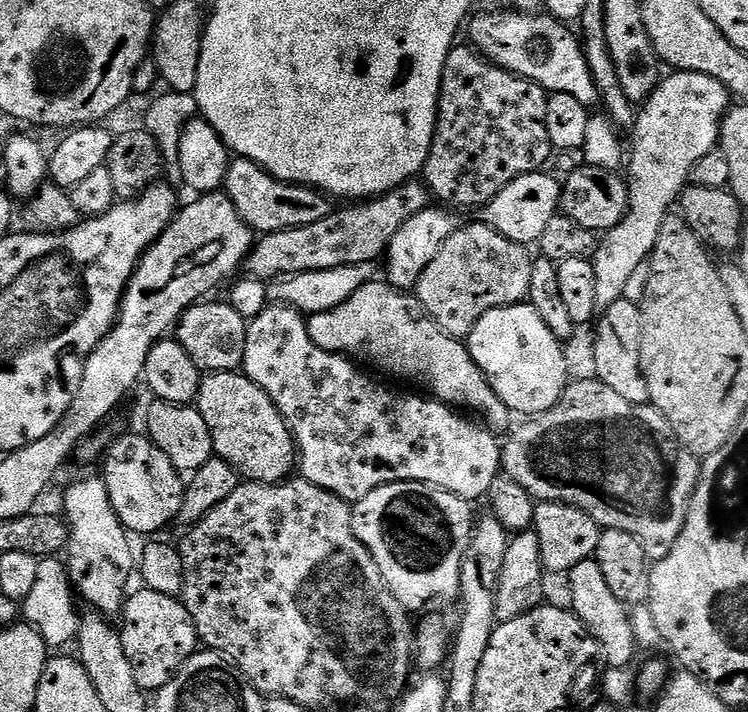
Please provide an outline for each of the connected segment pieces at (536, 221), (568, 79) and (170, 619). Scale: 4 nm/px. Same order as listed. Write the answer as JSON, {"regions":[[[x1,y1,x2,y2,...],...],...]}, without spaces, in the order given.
{"regions":[[[541,170,514,178,510,186,503,188,492,201,479,209,479,223,488,224,494,230,498,230,498,234,519,244,535,245,542,238,550,218,554,218,560,212,561,181,547,176,546,173,547,171]],[[515,10,495,11,480,12,477,16,475,13,466,24,467,43,485,60,532,80,549,94,565,92,589,106,595,106,599,102,600,92,596,89,588,56,584,53,583,46,576,41,575,34,568,29,571,27,567,23,547,14,529,14]],[[145,587,139,591,125,599,124,621,119,621,118,627,122,650,126,650,126,658,130,658,134,679,145,694,155,694,175,678,178,669,198,651,198,637,190,614,177,597,158,594]]]}

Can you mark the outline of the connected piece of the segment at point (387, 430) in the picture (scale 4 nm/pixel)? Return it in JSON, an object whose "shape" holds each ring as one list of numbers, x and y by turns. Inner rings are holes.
{"shape":[[279,302,269,303,267,308,262,310,262,314,258,314,253,320,248,321,248,333,246,334,246,354,244,355,244,363,242,371,258,386,262,386,262,390,266,390,266,394,270,394,270,398,274,402,274,406,278,408,282,414,285,424,288,425,289,432,292,433,292,440,296,444,296,455,298,457,298,472,305,480,309,480,314,486,322,486,322,490,332,492,335,496,349,502,355,502,366,498,366,494,370,494,374,490,378,490,378,486,386,486,394,482,422,482,423,484,433,484,447,492,453,492,455,496,460,496,463,500,476,502,476,499,487,497,490,486,494,482,494,478,501,475,502,472,502,444,498,439,495,440,493,433,489,431,483,423,477,422,475,419,469,418,467,415,461,414,457,409,449,408,447,404,443,404,441,400,434,400,424,394,416,394,420,396,407,396,404,392,391,392,384,384,379,384,376,380,371,380,363,367,357,366,349,357,335,352,327,352,318,346,314,346,314,342,310,342,310,334,308,333,308,321,305,313,299,312,297,308,290,304,281,304]]}

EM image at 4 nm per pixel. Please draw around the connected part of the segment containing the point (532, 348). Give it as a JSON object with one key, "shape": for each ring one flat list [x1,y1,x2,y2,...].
{"shape":[[530,303,502,306,482,314,478,326,466,341,468,352,478,362,490,386,513,412,525,412,525,417,539,416,553,408,562,398,570,383,568,360,564,357,565,345,542,322,538,310]]}

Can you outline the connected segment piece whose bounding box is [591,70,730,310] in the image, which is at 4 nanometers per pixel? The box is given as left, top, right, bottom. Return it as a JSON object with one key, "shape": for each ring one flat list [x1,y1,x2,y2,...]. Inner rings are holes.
{"shape":[[675,70,669,71,667,75,661,79,660,83,657,84,655,90,647,100,643,101,640,113,636,116,636,125,632,128,632,148,630,144,630,155,626,160,626,183,628,186,628,212,624,215,624,220,618,222,618,226,614,226,609,232,603,233,600,241,600,248,596,251,595,256,592,257,592,265,594,266,594,278,598,278,597,293,598,302,596,303,597,309,603,310,614,306,614,302,624,299,624,291,626,286,630,283,630,278,634,275,634,270,638,270,638,266,648,264,652,251,654,250,654,242,658,242,658,230,662,230,662,222,667,216,677,207,680,195,684,193,685,188,688,187,691,178,694,165,701,159,705,154,717,151,720,142,720,127,724,121,724,115,728,113,730,107,730,97,726,86,722,86,716,78,710,78,708,74,698,74,697,72,678,72]]}

